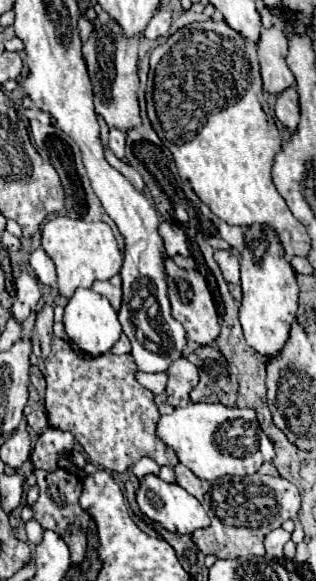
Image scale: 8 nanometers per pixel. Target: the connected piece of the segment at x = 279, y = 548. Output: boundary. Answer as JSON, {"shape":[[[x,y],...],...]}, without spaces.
{"shape":[[[277,528],[277,530],[271,530],[267,536],[265,536],[265,540],[263,540],[263,544],[265,544],[265,550],[267,550],[267,556],[269,558],[281,558],[283,556],[283,546],[285,546],[285,542],[291,538],[291,534],[289,532],[285,532],[283,528]]]}

